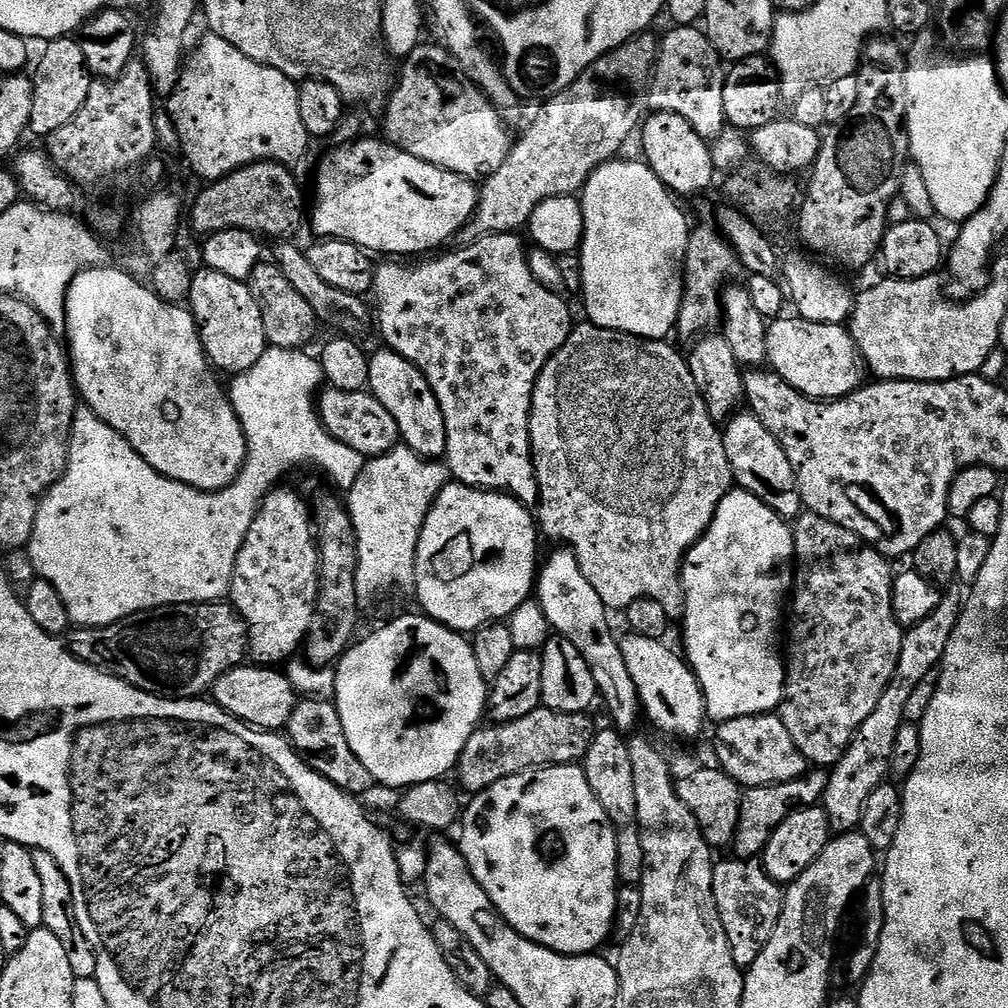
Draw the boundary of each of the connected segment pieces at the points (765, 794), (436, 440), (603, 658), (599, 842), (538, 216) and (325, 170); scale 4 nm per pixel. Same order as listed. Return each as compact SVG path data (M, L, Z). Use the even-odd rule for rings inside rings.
M812 770L794 782L744 788L740 797L740 817L736 837L732 839L730 845L731 851L736 851L733 853L742 860L759 857L763 853L766 842L770 842L770 834L778 830L778 826L795 808L815 808L823 801L827 785L828 772Z
M383 351L371 353L367 391L376 396L378 402L390 410L390 418L398 422L403 447L414 450L423 460L440 460L446 450L446 422L438 398L434 398L434 390L430 390L430 382L426 382L418 366L406 362L397 352Z
M556 550L548 561L538 568L534 599L542 606L542 614L546 614L548 627L557 636L564 636L574 646L578 646L578 654L586 658L586 666L590 666L590 674L594 674L594 682L599 699L604 700L612 720L621 733L633 731L636 719L641 719L642 709L640 696L636 692L634 682L626 670L626 658L622 658L620 640L612 640L612 624L608 621L610 609L598 598L598 590L586 582L586 574L578 566L574 554L570 550Z
M564 764L522 771L516 776L504 777L498 782L494 782L484 792L475 793L470 800L472 801L469 804L467 801L462 812L458 847L460 853L466 858L474 878L478 878L478 886L482 886L482 890L486 890L490 902L494 902L500 917L515 932L525 936L527 940L533 940L535 944L540 944L544 948L561 952L564 956L586 956L595 953L599 949L596 947L604 939L609 939L612 936L612 919L616 913L616 890L618 887L616 878L616 835L606 810L602 810L602 802L598 802L594 790L590 790L590 782L586 782L583 767L576 764Z
M624 159L609 160L594 170L578 198L571 195L544 199L528 220L526 230L537 247L552 255L571 255L578 250L582 266L580 292L591 323L606 330L640 336L643 340L663 340L673 335L682 306L690 223L676 205L677 197L648 169L647 163Z
M383 138L364 139L337 147L337 152L330 153L320 168L316 205L312 208L312 228L317 237L349 240L372 254L385 252L388 258L416 258L436 250L431 248L446 243L451 236L453 239L471 220L476 212L478 188L469 177L422 162L422 158L414 158L414 154L396 148Z

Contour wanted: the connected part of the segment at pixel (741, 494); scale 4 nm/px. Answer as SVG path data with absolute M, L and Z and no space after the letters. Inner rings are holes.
M733 487L720 500L704 537L688 549L680 580L684 583L684 649L688 667L704 691L707 711L723 722L743 716L767 716L779 709L784 697L786 660L782 655L780 599L794 588L794 538L789 521L782 519L766 502L743 488Z

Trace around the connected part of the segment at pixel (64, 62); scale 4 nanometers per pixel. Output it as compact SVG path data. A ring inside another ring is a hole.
M61 36L58 40L47 41L43 48L44 53L36 64L36 72L34 71L34 106L30 106L28 127L31 135L47 138L54 134L54 130L62 130L62 126L66 126L66 122L70 122L70 118L82 110L94 77L86 66L86 57L82 54L79 39Z

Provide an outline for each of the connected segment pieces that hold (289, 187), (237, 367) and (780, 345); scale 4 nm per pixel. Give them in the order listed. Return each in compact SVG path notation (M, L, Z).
M262 160L243 165L236 172L211 181L192 204L193 230L200 238L207 238L214 232L241 228L261 237L277 236L277 241L287 241L299 230L300 211L304 208L304 196L292 172L287 164Z
M201 267L193 271L186 307L200 331L208 363L221 373L239 374L250 370L250 366L254 366L270 347L266 326L262 326L262 310L258 310L258 302L254 302L254 294L245 281Z
M793 318L769 323L766 350L771 371L777 372L794 390L812 400L841 400L861 387L862 361L852 333L844 324L823 324Z

